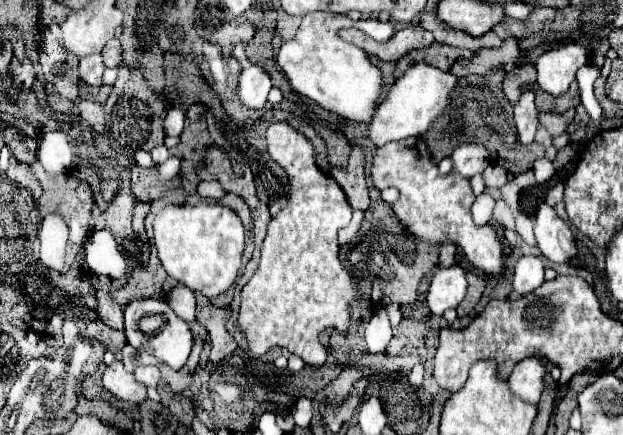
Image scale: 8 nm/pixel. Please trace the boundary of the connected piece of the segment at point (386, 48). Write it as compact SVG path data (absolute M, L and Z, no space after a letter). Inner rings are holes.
M411 23L405 29L397 31L385 43L373 41L371 37L367 37L359 29L345 29L339 35L343 39L349 39L349 43L357 43L357 47L361 47L367 55L377 55L383 61L399 61L405 53L409 53L413 49L429 47L433 43L433 35L429 31L425 31L421 25L417 25L417 23Z

